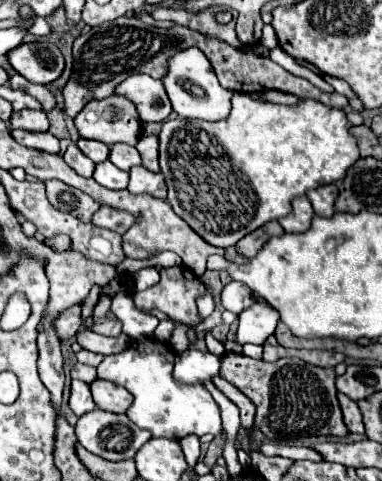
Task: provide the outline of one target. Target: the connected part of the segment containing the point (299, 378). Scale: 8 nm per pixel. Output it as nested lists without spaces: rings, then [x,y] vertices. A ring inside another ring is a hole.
[[[226,352],[220,360],[222,360],[220,376],[232,382],[242,394],[246,394],[254,402],[256,418],[254,418],[252,428],[262,430],[262,434],[268,440],[290,442],[294,438],[306,438],[306,436],[338,436],[338,438],[348,436],[348,428],[344,424],[340,406],[336,400],[336,386],[334,386],[336,376],[332,368],[318,368],[298,358],[280,358],[276,362],[264,362],[264,360],[254,360],[244,354],[234,354],[234,352]]]

